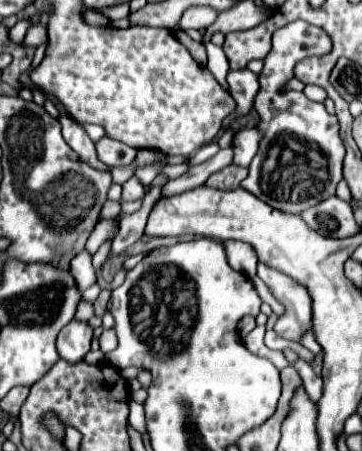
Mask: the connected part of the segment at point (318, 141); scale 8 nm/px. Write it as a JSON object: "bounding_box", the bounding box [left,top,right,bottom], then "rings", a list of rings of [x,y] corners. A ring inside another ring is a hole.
{"bounding_box":[241,21,345,215],"rings":[[[293,21],[273,33],[273,49],[265,57],[263,71],[259,73],[261,87],[255,95],[253,109],[259,113],[257,129],[263,133],[263,139],[259,141],[259,151],[241,187],[267,205],[291,215],[299,215],[319,201],[333,197],[343,177],[341,165],[345,147],[339,137],[337,117],[329,115],[323,103],[315,103],[287,87],[299,61],[315,55],[323,57],[331,53],[331,49],[333,43],[323,29],[305,21]]]}

